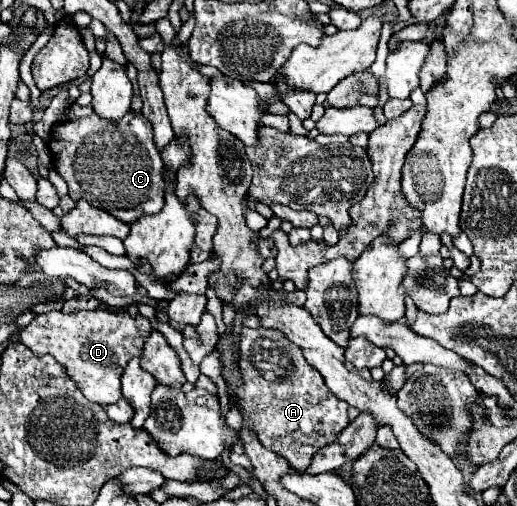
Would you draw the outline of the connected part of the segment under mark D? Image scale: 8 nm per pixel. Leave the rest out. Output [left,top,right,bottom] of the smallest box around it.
[20,308,150,406]

